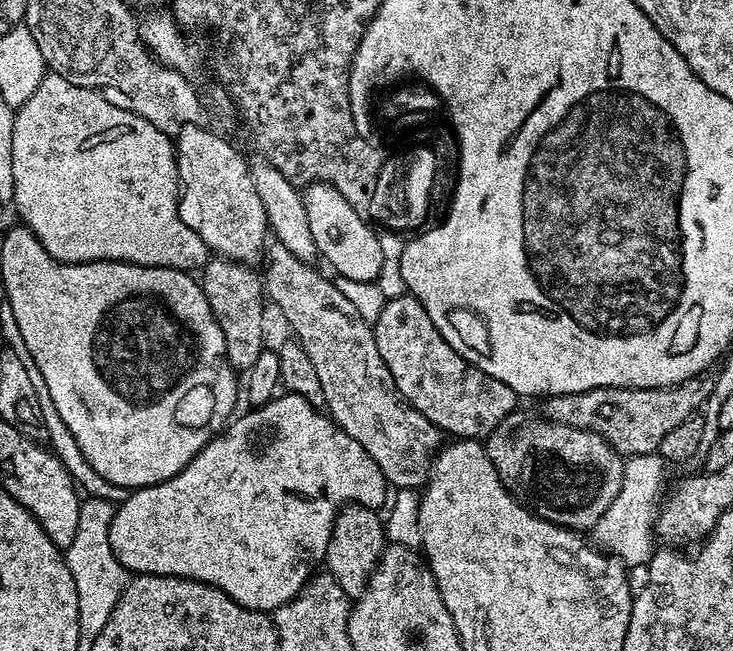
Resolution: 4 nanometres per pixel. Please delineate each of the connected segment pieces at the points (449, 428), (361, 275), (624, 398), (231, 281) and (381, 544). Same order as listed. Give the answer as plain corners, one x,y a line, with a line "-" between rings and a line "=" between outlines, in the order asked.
410,294
385,299
372,333
397,392
441,433
453,432
453,437
462,440
483,441
502,418
517,411
515,390
466,362
466,358
438,334
438,326
430,322
430,314
426,314
422,302
=
319,182
307,185
302,192
306,206
306,218
322,245
322,256
328,260
340,260
339,275
353,282
376,282
382,270
382,242
377,229
361,218
358,208
350,206
338,190
=
701,374
669,388
595,388
574,394
558,394
543,401
542,416
556,424
590,430
606,438
610,447
625,458
659,453
662,438
703,409
715,382
715,375
=
223,258
209,259
199,273
200,288
206,294
210,302
210,310
222,330
222,338
226,338
226,358
230,366
235,368
237,373
247,373
250,366
258,359
258,354
266,351
264,344
264,304
266,305
266,293
261,277
252,273
253,269
246,264
240,264
236,260
=
349,504
336,513
336,521
332,527
330,546
326,550
323,563
328,564
327,575
336,579
338,586
349,598
359,598
366,590
372,571
386,547
386,533
381,513
374,508
361,504

